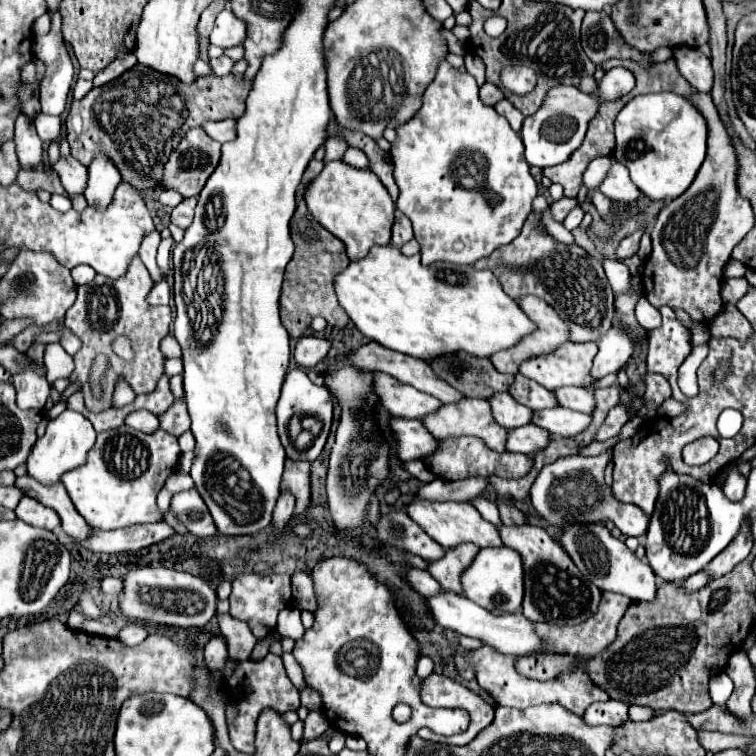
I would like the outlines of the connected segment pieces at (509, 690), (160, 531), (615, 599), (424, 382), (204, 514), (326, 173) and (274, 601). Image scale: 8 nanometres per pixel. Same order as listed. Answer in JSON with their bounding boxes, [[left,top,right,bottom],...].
[[467,645,609,715],[81,521,175,553],[535,593,631,655],[347,341,463,403],[171,489,217,537],[305,161,395,261],[229,573,291,639]]

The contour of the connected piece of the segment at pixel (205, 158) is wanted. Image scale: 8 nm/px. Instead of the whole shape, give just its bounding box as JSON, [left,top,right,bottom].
[157,127,221,197]

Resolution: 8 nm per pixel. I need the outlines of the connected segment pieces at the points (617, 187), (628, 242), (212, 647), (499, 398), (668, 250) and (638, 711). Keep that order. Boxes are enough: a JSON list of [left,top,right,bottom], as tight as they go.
[[601,163,641,205],[617,229,643,259],[205,635,227,669],[489,393,533,429],[643,93,755,323],[629,705,655,721]]

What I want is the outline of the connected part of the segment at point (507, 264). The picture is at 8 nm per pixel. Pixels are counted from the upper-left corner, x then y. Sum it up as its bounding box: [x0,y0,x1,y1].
[475,213,615,341]

